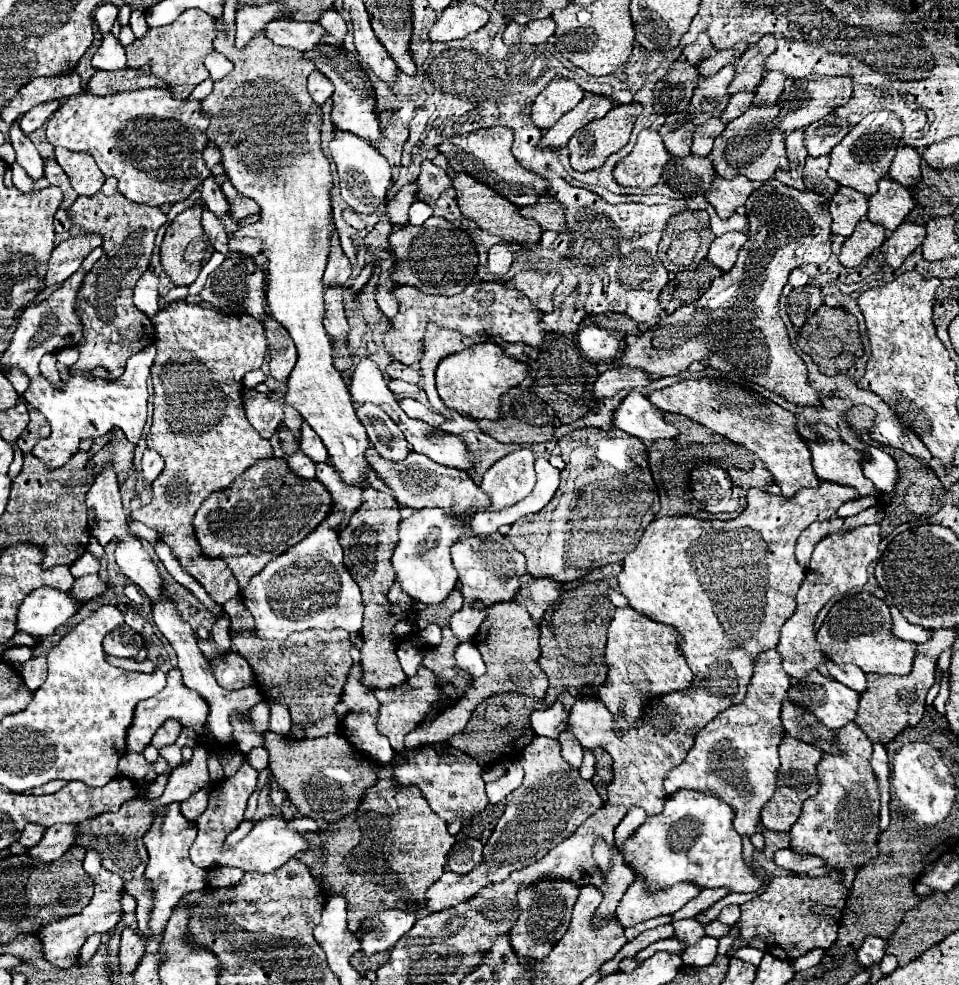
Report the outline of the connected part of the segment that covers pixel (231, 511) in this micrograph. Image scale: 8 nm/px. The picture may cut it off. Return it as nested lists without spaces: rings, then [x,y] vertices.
[[[270,457],[266,461],[256,461],[256,465],[248,467],[244,475],[240,475],[228,489],[210,493],[208,499],[196,511],[194,527],[202,551],[208,557],[224,559],[232,569],[234,577],[238,579],[240,589],[244,589],[248,581],[268,565],[268,561],[286,553],[290,547],[300,543],[308,533],[312,533],[312,529],[316,529],[324,521],[324,517],[328,517],[330,509],[332,509],[330,493],[318,479],[302,479],[292,471],[288,473],[286,459]]]

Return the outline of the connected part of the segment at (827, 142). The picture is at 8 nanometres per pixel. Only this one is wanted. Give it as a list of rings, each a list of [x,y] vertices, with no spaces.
[[[828,115],[816,123],[812,123],[810,127],[806,127],[804,135],[806,135],[806,149],[812,157],[820,157],[820,155],[830,155],[830,151],[848,135],[848,131],[852,129],[848,119],[840,119],[836,115]]]

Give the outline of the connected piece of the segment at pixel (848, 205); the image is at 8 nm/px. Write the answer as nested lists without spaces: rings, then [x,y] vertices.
[[[840,187],[832,201],[830,201],[830,215],[832,215],[832,233],[848,237],[852,235],[854,227],[862,217],[866,217],[868,199],[864,193],[858,193],[850,187]]]

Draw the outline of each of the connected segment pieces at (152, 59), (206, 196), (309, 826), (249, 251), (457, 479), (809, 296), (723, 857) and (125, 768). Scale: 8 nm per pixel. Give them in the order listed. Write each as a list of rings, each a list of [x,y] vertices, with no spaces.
[[[186,9],[172,25],[150,29],[142,39],[126,45],[128,67],[140,69],[150,63],[152,75],[164,79],[176,99],[188,99],[194,87],[210,77],[208,69],[204,67],[204,57],[214,51],[214,37],[214,19],[200,9]]]
[[[208,177],[208,179],[202,183],[202,191],[200,191],[200,195],[202,195],[204,205],[206,205],[216,217],[228,215],[230,205],[228,205],[228,201],[226,201],[226,197],[224,197],[220,185],[218,185],[212,177]]]
[[[292,819],[288,821],[288,829],[294,829],[294,831],[300,831],[300,833],[308,833],[308,831],[326,831],[328,829],[328,823],[324,821],[312,821],[312,819]]]
[[[234,237],[228,241],[228,247],[232,251],[238,251],[238,253],[248,255],[248,257],[258,257],[264,251],[264,245],[260,245],[260,241],[248,239],[248,237]]]
[[[368,449],[368,463],[386,483],[392,497],[404,507],[412,507],[412,509],[438,507],[446,515],[458,515],[458,517],[466,513],[476,513],[480,507],[488,507],[488,495],[472,481],[468,471],[438,465],[432,459],[418,455],[414,451],[410,451],[404,461],[390,463],[390,461],[384,461],[376,451]]]
[[[804,285],[800,289],[792,289],[788,295],[788,315],[794,327],[800,329],[804,321],[812,317],[822,303],[824,303],[824,297],[820,293],[820,287]]]
[[[680,789],[664,805],[660,815],[648,821],[624,843],[620,855],[630,863],[638,879],[644,879],[650,891],[672,887],[680,881],[698,887],[730,887],[732,891],[752,893],[764,879],[742,861],[742,837],[732,827],[734,811],[716,795]]]
[[[126,752],[118,762],[119,774],[132,780],[145,778],[148,771],[166,771],[166,761],[158,759],[156,763],[148,763],[142,753]]]

